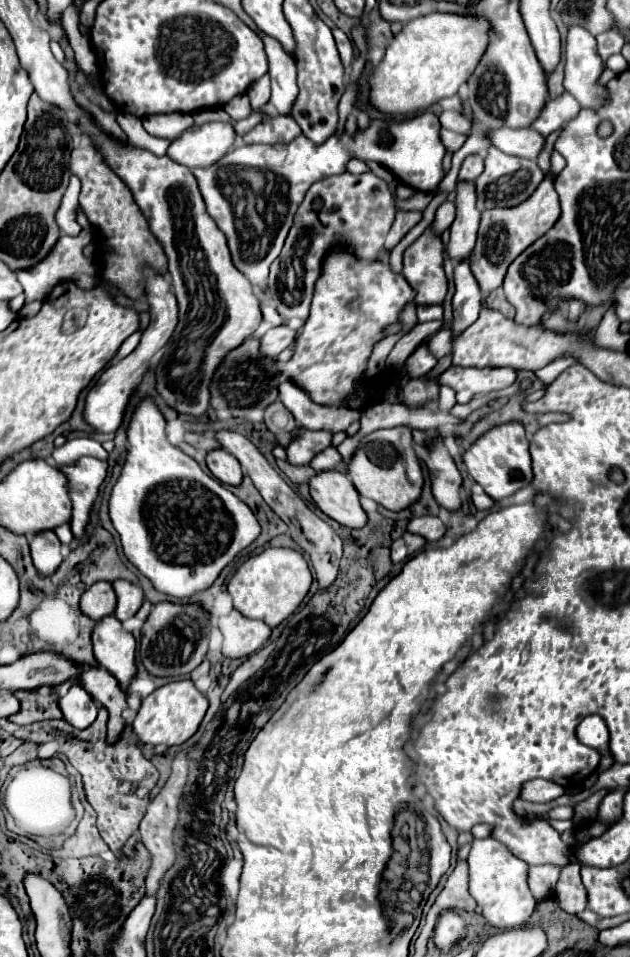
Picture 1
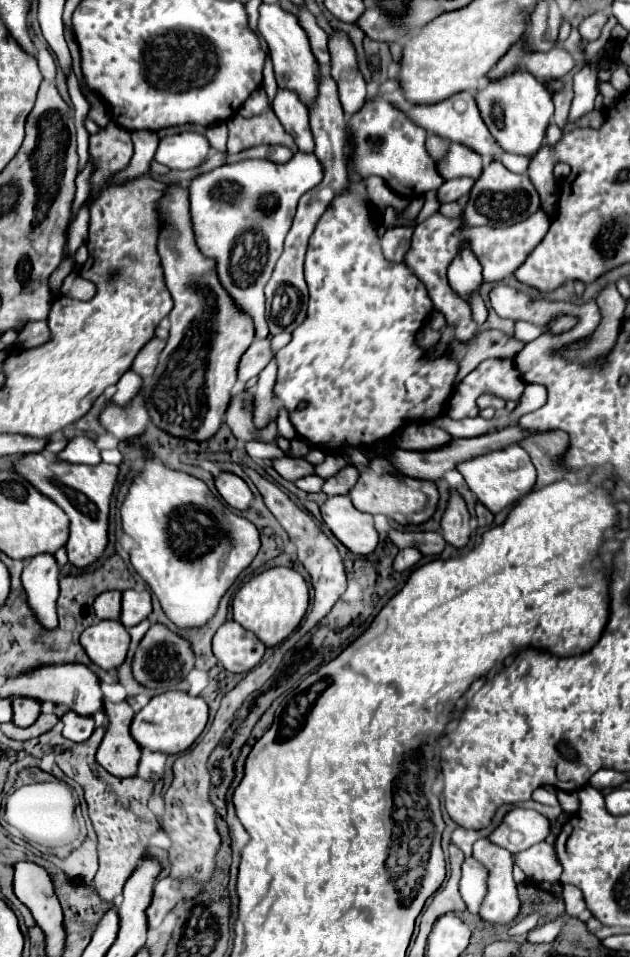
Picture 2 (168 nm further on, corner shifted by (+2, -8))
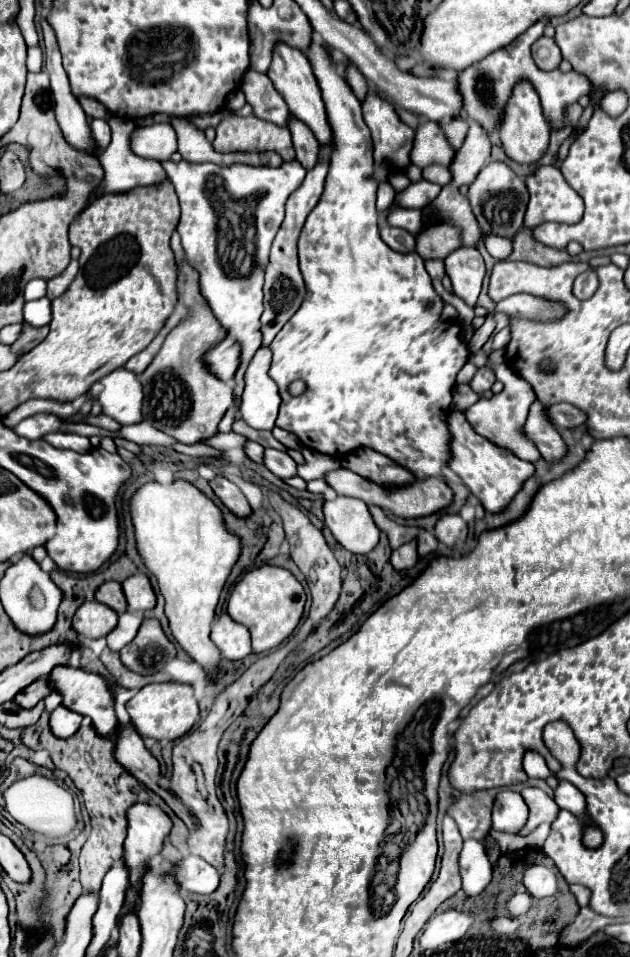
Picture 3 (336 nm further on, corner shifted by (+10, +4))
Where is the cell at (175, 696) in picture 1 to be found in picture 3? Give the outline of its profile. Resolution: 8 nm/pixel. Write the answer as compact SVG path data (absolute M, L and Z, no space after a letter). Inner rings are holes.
M163 682L163 684L147 684L127 702L127 712L135 730L143 736L151 736L155 740L175 740L187 734L193 724L199 720L199 706L193 698L193 688L189 684L179 682Z

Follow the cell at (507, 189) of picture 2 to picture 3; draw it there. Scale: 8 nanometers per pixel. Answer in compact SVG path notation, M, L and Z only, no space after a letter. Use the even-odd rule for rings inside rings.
M503 162L487 164L479 172L477 180L469 186L467 196L471 202L473 214L485 234L513 238L517 234L517 230L523 226L523 216L525 216L525 208L529 202L529 192L527 192L525 182L521 178L517 178L515 172L509 166L505 166Z

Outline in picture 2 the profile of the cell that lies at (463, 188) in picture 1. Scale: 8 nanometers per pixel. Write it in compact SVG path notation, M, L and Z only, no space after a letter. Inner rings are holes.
M463 244L459 254L449 264L447 278L449 278L451 288L463 298L467 298L471 292L479 290L479 286L481 286L479 260L475 258L475 254L471 252L471 248L467 244Z

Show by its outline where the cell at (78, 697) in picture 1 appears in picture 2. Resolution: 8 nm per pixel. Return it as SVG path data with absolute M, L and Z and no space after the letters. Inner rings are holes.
M71 710L63 714L61 722L63 722L63 736L73 742L85 742L93 734L93 728L95 728L93 716L79 716Z

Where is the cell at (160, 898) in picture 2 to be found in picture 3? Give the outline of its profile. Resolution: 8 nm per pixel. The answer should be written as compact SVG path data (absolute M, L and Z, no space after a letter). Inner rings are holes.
M187 856L183 858L177 866L175 866L175 876L179 878L183 870L183 884L181 890L189 890L189 892L197 892L197 894L211 894L217 890L219 886L219 870L215 870L209 862L205 862L199 856Z

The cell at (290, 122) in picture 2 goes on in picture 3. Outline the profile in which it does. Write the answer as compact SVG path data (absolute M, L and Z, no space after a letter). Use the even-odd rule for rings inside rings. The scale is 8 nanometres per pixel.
M291 116L289 130L293 134L293 144L295 144L297 160L303 164L305 170L311 170L319 162L321 144L317 142L313 132L301 120L295 120L295 116Z

